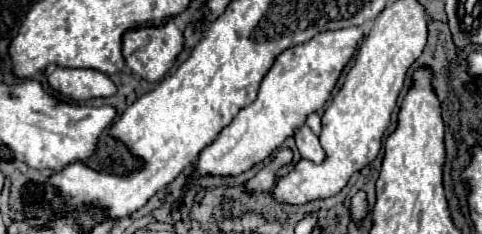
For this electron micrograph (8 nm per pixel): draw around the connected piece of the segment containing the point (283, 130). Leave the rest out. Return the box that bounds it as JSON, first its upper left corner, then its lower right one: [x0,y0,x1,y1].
[197,26,365,176]

